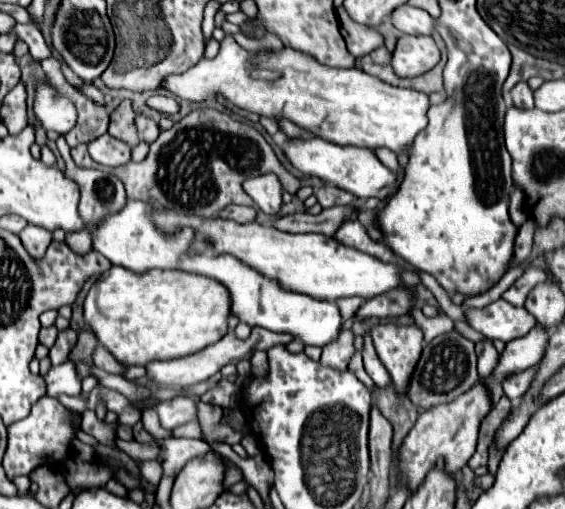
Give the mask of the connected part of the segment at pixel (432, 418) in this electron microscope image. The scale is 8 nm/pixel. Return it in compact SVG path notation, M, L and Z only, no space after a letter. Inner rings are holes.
M477 382L471 390L467 390L463 396L457 396L453 402L435 406L435 408L431 408L431 412L423 412L417 418L419 424L411 430L411 434L407 434L407 438L403 440L403 446L401 446L401 456L399 456L401 472L403 472L401 482L407 482L413 492L423 482L425 474L435 466L439 456L445 458L449 472L461 470L475 452L477 430L481 426L481 420L489 414L491 408L493 408L493 404L491 404L487 386ZM421 424L425 424L425 426L421 426Z

